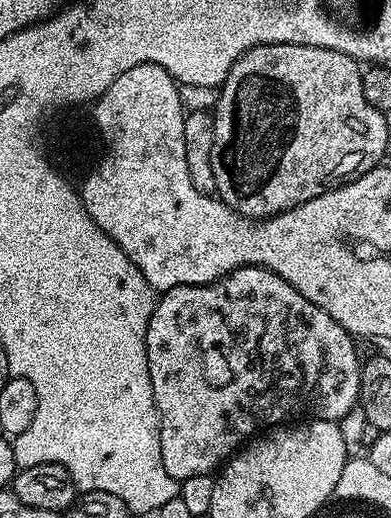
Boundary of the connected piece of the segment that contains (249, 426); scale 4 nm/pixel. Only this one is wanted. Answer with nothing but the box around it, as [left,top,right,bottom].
[147,267,361,481]

